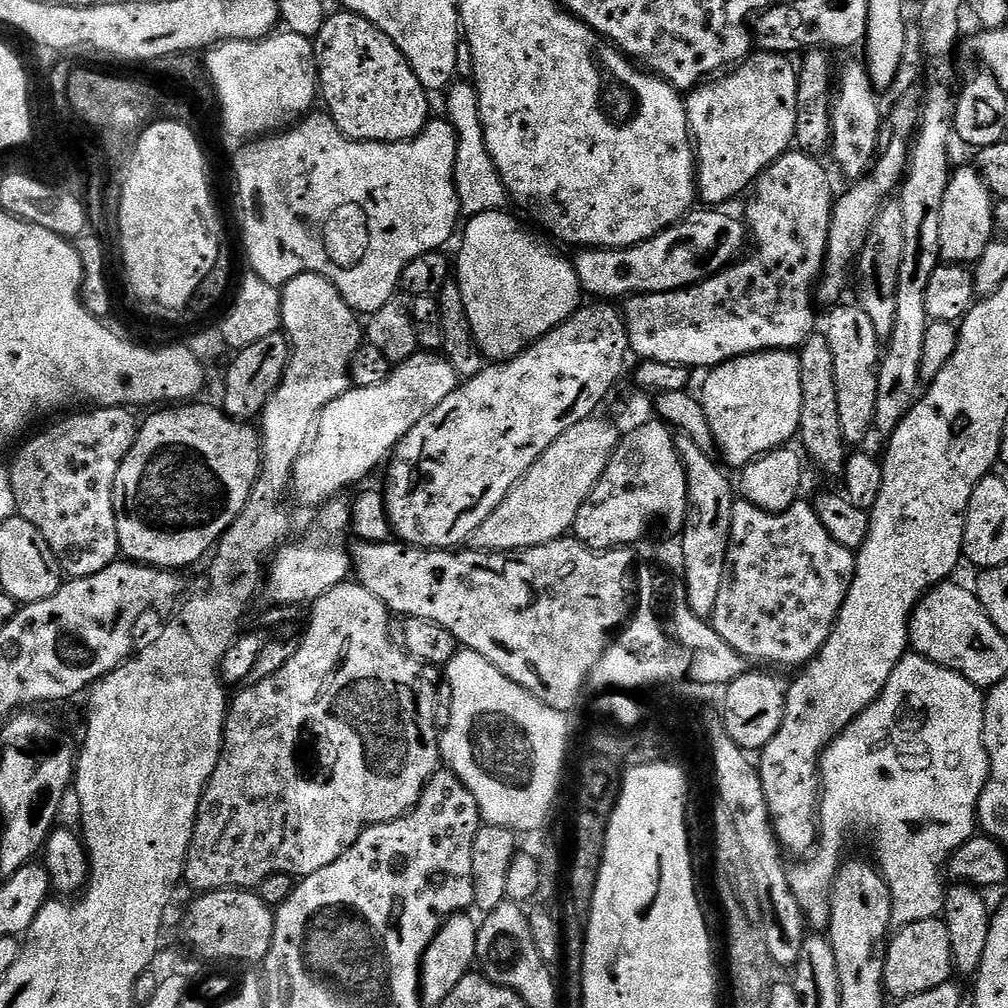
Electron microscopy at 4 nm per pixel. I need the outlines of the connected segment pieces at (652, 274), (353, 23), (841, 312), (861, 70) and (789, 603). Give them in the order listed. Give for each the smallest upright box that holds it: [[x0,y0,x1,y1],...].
[[574,210,746,302],[314,10,430,144],[822,302,882,445],[830,63,882,182],[722,498,856,669]]

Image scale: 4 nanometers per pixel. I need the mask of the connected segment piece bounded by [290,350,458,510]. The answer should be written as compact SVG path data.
M418 350L401 364L395 365L386 382L378 382L378 386L349 387L347 392L334 398L316 417L314 431L292 471L291 495L296 495L297 502L311 510L319 509L320 505L343 493L340 492L343 488L364 479L380 463L381 467L399 446L401 438L410 434L410 430L414 430L414 426L418 426L418 422L422 422L422 418L426 418L426 414L430 414L430 410L441 404L457 386L456 371L443 355L432 350Z

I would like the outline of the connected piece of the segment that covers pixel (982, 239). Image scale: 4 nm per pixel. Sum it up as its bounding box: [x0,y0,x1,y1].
[938,167,994,265]

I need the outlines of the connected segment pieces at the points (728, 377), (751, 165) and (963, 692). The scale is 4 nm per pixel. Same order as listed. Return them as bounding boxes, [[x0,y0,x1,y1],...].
[[700,349,802,468],[684,50,798,206],[791,654,988,930]]

